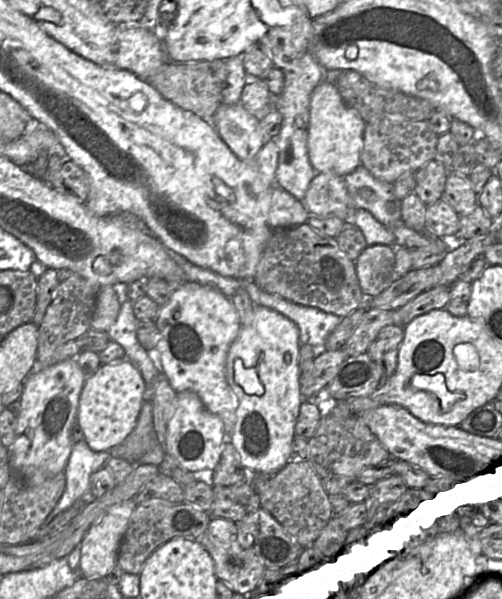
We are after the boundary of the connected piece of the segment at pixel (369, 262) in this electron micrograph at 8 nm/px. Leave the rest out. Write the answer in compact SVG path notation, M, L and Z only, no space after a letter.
M368 246L355 261L357 277L366 299L373 298L393 283L396 247Z

